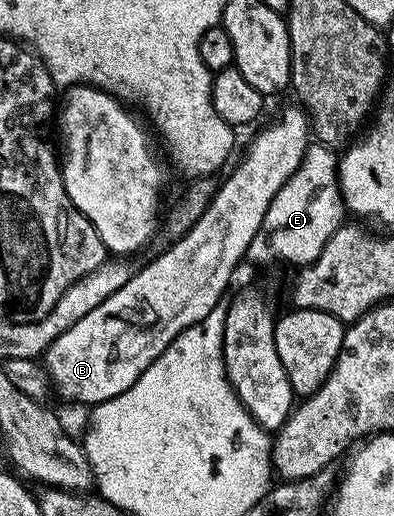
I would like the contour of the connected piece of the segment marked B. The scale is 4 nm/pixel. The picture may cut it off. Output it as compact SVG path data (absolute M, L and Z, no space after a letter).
M298 105L284 108L279 113L278 120L268 124L251 141L246 156L238 163L238 168L222 184L217 184L210 204L194 222L192 229L188 229L188 233L182 238L173 240L169 244L171 247L163 255L156 256L139 271L137 268L125 285L116 289L116 293L112 293L108 301L96 305L92 313L80 317L80 321L76 321L76 325L72 325L68 333L60 333L60 337L46 350L44 356L44 368L49 382L54 391L58 390L60 398L93 405L108 401L112 397L120 397L124 389L132 389L132 385L136 385L140 373L144 373L144 369L148 369L148 365L152 365L152 361L156 361L156 357L160 357L160 353L164 353L164 349L172 345L177 335L184 333L184 329L204 321L208 313L220 306L223 302L222 294L225 293L238 262L246 259L249 242L260 229L269 203L299 169L305 151L311 144L310 118L306 111Z

